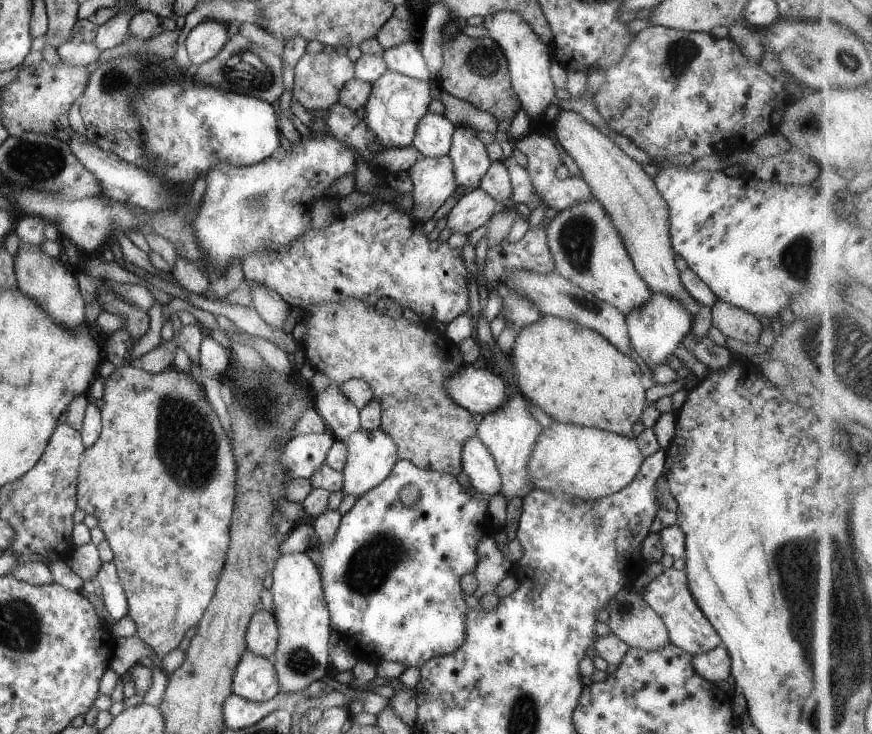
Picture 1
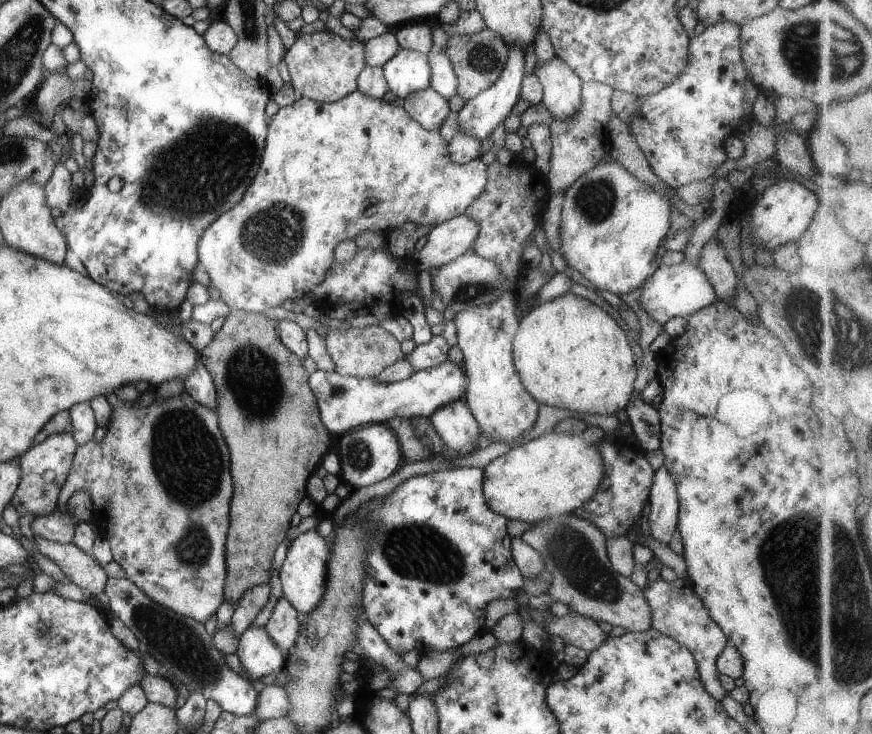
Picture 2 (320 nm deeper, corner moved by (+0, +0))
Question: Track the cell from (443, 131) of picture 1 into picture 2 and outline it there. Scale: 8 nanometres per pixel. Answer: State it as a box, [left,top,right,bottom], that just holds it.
[401,87,451,132]

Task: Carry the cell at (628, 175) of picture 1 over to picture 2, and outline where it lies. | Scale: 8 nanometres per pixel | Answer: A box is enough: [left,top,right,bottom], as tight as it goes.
[533,56,583,120]

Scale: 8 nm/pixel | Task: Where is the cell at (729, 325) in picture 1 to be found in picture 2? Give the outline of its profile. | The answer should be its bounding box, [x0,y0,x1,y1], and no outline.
[699,237,739,305]

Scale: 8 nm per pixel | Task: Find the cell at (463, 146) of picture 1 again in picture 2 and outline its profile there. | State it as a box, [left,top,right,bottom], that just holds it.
[458,46,525,142]

